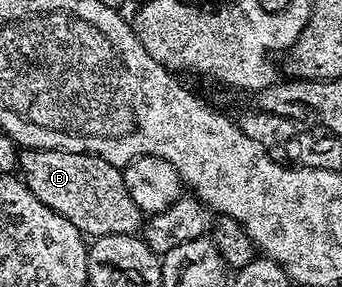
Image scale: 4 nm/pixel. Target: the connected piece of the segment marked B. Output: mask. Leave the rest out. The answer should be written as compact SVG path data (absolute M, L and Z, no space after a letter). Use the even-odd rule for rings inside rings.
M23 149L18 154L17 165L20 170L23 168L22 180L33 191L33 195L37 195L41 203L57 211L57 215L65 215L65 219L69 219L69 223L73 223L73 227L77 227L88 238L118 233L135 235L142 230L145 215L139 210L137 203L133 203L129 189L125 187L123 169L120 166L94 157L92 153L74 153L60 149Z

